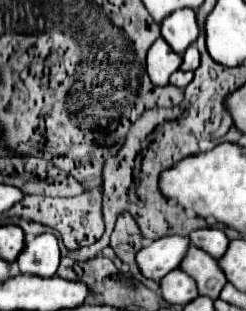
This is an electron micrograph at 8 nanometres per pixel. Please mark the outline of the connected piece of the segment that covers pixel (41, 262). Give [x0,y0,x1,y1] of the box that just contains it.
[18,233,60,277]

